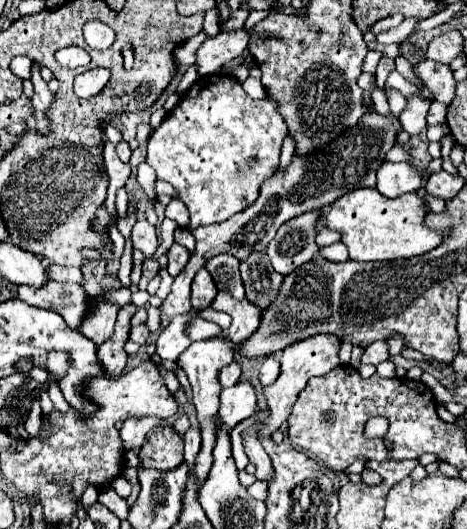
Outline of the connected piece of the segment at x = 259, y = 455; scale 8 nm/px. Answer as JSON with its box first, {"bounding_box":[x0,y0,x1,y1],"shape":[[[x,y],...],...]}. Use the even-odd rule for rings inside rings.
{"bounding_box":[243,436,271,482],"shape":[[[245,436],[243,438],[243,448],[245,448],[245,454],[247,454],[249,462],[257,466],[255,478],[263,480],[263,482],[269,482],[269,478],[271,478],[271,460],[269,460],[267,452],[263,450],[261,442],[255,436]]]}

